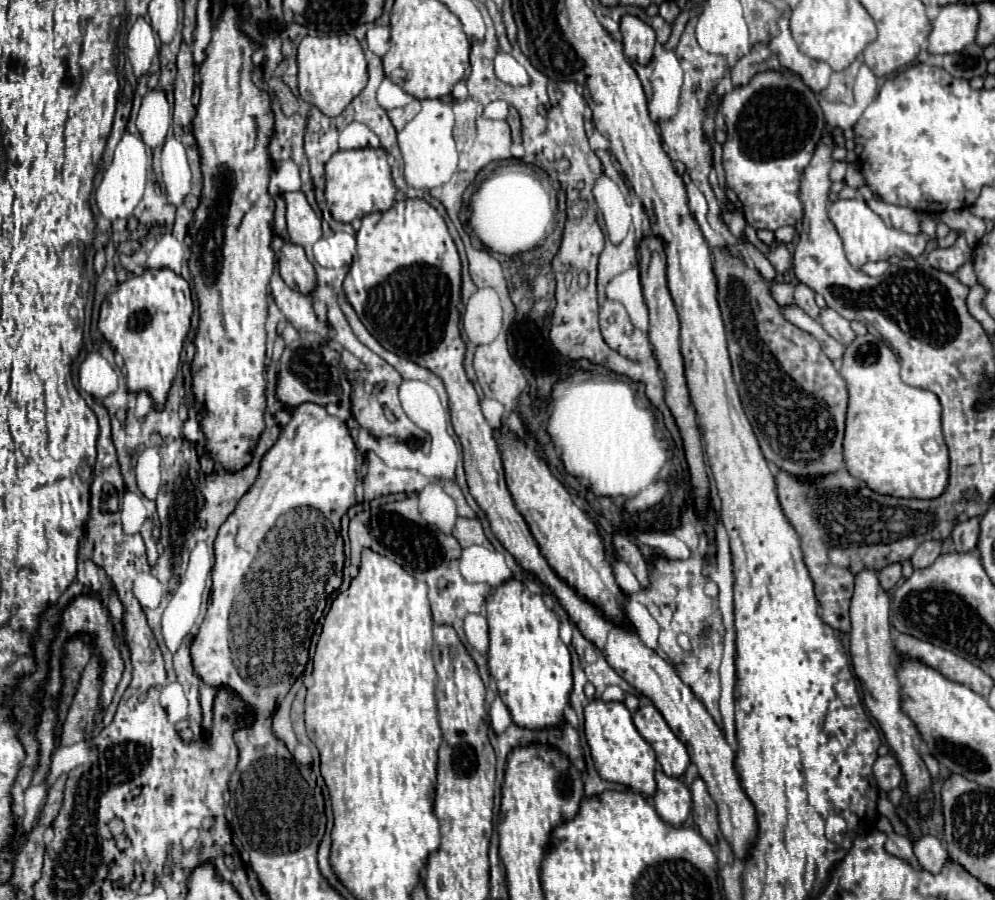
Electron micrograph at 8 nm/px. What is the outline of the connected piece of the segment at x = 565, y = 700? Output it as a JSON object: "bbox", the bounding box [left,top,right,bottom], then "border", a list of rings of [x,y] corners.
{"bbox":[486,580,572,730],"border":[[[520,580],[498,586],[486,602],[486,612],[490,626],[488,668],[514,724],[528,730],[562,726],[572,692],[572,660],[568,646],[558,636],[556,614],[544,606],[542,596],[532,596]]]}

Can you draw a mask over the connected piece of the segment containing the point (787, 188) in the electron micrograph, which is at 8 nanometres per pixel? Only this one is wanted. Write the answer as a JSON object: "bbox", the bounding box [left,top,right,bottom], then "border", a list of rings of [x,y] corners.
{"bbox":[722,70,824,230],"border":[[[764,70],[756,74],[748,86],[736,86],[722,100],[722,114],[726,120],[726,142],[722,144],[722,166],[726,170],[726,186],[738,196],[744,206],[746,222],[750,226],[778,230],[780,226],[796,226],[802,222],[802,202],[798,196],[804,168],[810,164],[818,142],[824,136],[824,114],[816,94],[802,82],[802,78],[788,70]]]}

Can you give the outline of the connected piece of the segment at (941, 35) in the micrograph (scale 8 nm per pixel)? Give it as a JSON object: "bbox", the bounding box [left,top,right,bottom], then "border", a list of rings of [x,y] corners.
{"bbox":[928,4,978,54],"border":[[[946,4],[932,20],[928,34],[930,54],[954,54],[972,44],[978,28],[978,10],[972,4]]]}

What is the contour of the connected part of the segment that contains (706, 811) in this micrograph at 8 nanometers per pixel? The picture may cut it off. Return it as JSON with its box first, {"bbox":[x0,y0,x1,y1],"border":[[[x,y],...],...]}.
{"bbox":[690,776,718,844],"border":[[[700,776],[694,778],[694,782],[690,786],[690,792],[692,792],[692,816],[694,816],[694,822],[696,822],[698,830],[700,830],[700,834],[710,844],[714,844],[716,834],[718,834],[716,804],[714,804],[712,796],[708,794],[706,784],[704,784],[704,780]]]}

